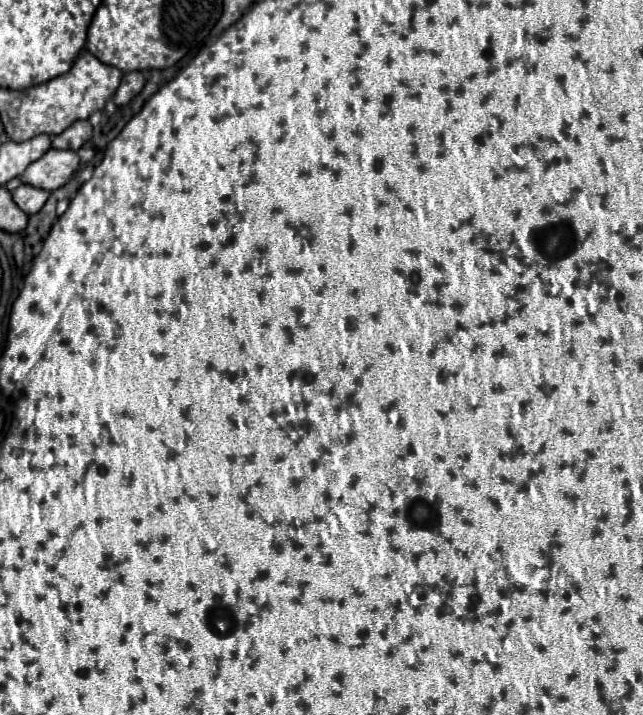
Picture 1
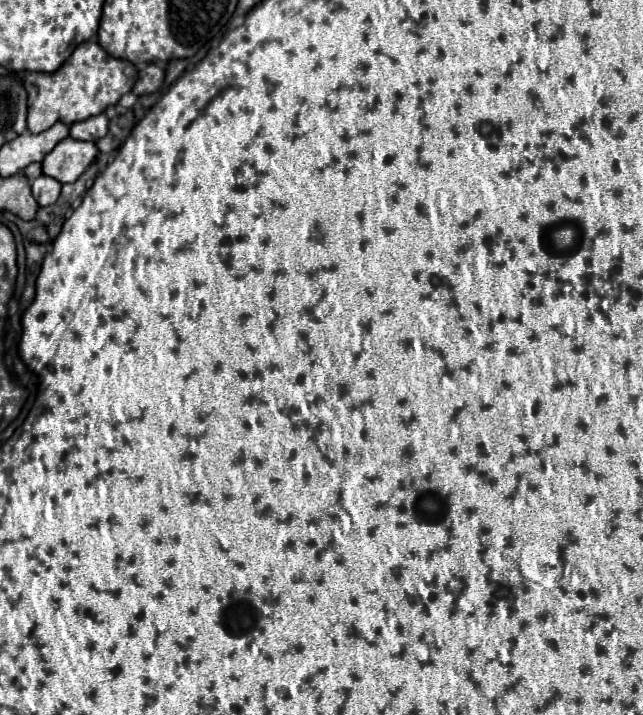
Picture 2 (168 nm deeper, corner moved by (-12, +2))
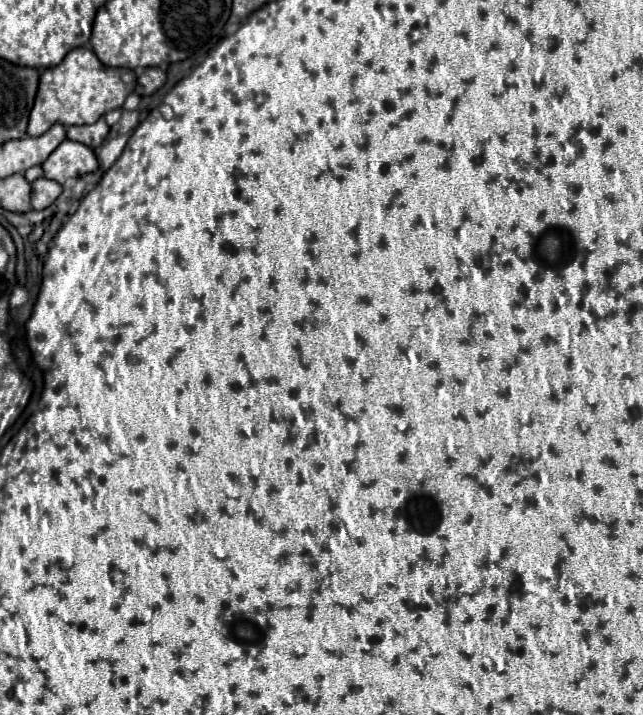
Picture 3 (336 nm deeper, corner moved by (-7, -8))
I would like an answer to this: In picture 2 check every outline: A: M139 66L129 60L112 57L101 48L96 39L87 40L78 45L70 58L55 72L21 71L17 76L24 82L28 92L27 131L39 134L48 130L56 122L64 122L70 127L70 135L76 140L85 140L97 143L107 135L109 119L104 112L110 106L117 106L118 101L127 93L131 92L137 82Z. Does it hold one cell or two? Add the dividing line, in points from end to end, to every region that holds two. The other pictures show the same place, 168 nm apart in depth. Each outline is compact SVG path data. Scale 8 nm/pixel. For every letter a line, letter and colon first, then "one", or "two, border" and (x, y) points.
A: two, border (103, 113), (97, 113), (86, 119), (75, 121), (70, 126)

